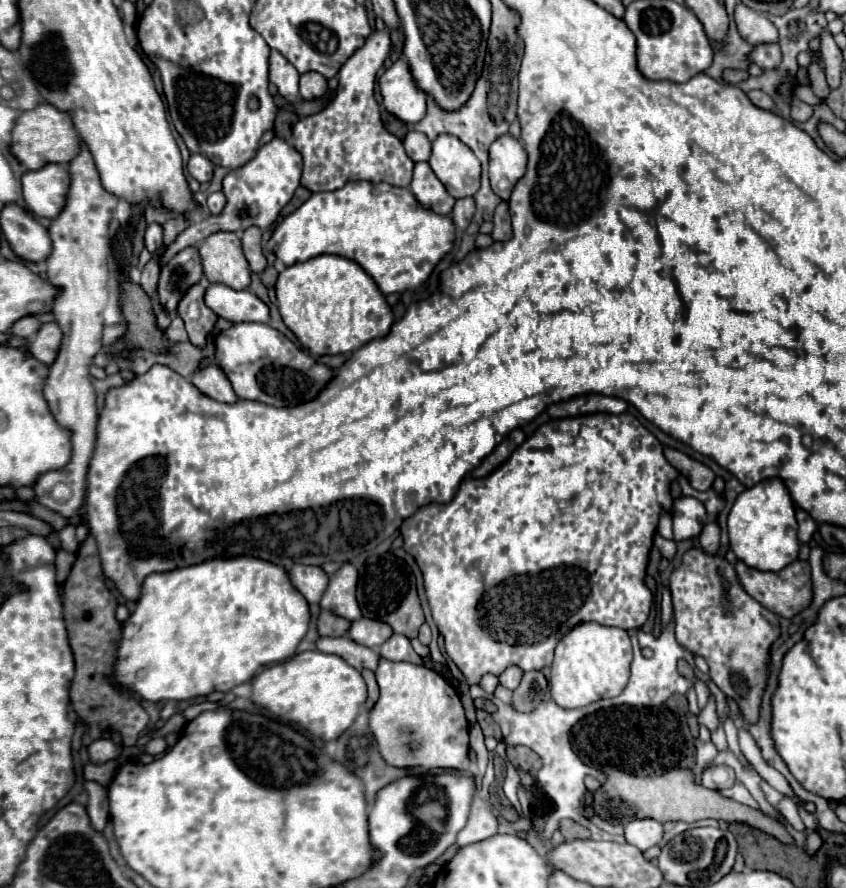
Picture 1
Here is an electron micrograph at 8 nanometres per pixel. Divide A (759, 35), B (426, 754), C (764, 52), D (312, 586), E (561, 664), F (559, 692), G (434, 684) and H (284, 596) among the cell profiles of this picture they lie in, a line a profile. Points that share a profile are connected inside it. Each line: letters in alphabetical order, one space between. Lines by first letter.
A
B G
C
D
E F
H

